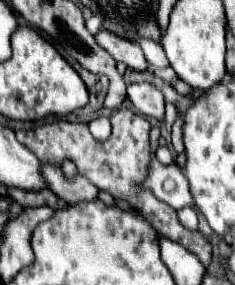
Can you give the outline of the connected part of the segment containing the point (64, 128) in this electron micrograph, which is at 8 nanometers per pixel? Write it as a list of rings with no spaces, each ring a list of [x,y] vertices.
[[[119,108],[113,112],[113,132],[105,142],[95,140],[85,122],[67,122],[67,120],[43,124],[43,126],[37,126],[31,130],[19,130],[17,140],[23,146],[27,146],[45,164],[61,166],[63,160],[71,160],[77,166],[77,174],[91,180],[99,190],[109,192],[113,198],[127,200],[135,210],[139,210],[149,220],[149,224],[159,234],[163,234],[165,238],[169,238],[173,242],[185,244],[189,250],[195,252],[195,256],[207,268],[211,264],[211,258],[213,258],[209,238],[205,234],[187,230],[179,222],[177,212],[169,204],[157,200],[151,190],[137,188],[137,184],[141,184],[147,178],[149,164],[151,164],[149,130],[151,130],[151,124],[145,116],[133,114],[129,108]]]

